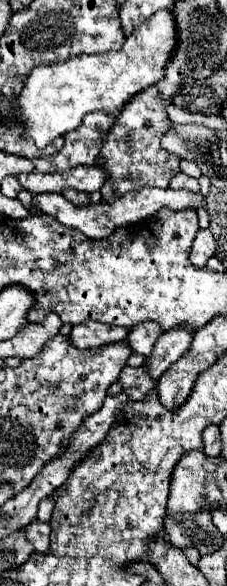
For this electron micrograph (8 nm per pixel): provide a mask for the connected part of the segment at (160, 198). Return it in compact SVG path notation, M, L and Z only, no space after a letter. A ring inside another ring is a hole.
M143 188L143 190L133 190L127 192L123 198L115 200L113 204L87 204L87 206L75 206L63 194L37 194L35 196L35 206L33 212L45 212L53 218L57 218L63 226L71 230L79 230L87 238L107 238L115 228L123 228L135 222L143 222L151 218L157 210L161 208L171 208L171 210L199 210L207 208L207 198L201 196L201 192L191 192L191 190L173 190L173 188Z

